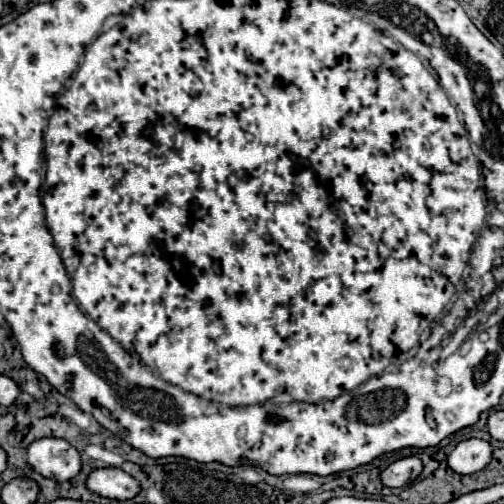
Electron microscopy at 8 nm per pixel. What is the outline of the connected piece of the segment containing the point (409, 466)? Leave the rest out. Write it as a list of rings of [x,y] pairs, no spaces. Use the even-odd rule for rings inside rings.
[[[403,457],[381,471],[381,481],[387,487],[403,487],[403,485],[415,481],[419,477],[421,469],[423,469],[423,465],[417,457]]]

